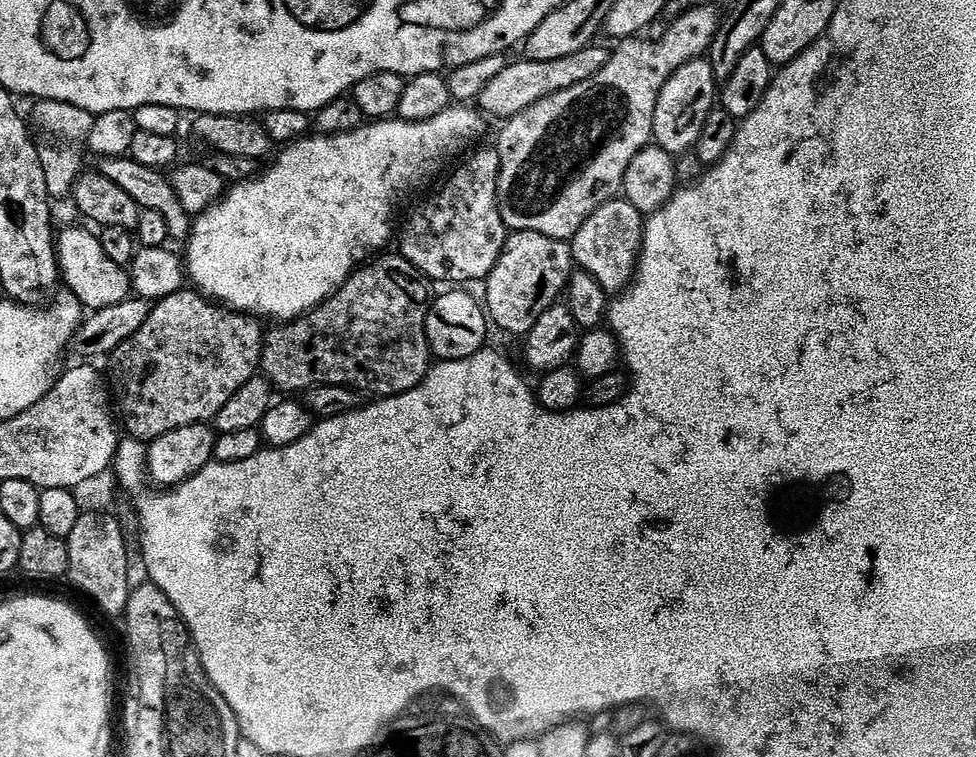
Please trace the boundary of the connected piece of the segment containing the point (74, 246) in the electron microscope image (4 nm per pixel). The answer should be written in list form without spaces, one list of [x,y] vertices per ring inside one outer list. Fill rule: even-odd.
[[[68,228],[58,236],[58,259],[63,283],[73,297],[88,310],[117,306],[129,299],[132,281],[129,273],[119,263],[107,256],[101,237],[88,228]],[[124,271],[124,272],[123,272]]]

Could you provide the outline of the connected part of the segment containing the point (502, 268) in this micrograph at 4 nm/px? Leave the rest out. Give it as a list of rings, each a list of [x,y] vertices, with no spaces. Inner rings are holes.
[[[516,230],[511,235],[505,239],[494,270],[486,277],[486,311],[495,327],[497,324],[502,331],[513,332],[517,338],[523,338],[534,322],[538,322],[540,315],[561,299],[568,287],[568,277],[574,271],[574,261],[571,247],[565,241],[537,232]]]

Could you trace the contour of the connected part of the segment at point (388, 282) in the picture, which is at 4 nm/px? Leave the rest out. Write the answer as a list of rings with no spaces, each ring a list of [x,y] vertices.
[[[403,254],[395,255],[381,255],[357,267],[352,277],[329,300],[298,320],[273,327],[276,329],[265,335],[260,368],[273,386],[279,391],[281,388],[284,394],[300,394],[309,388],[317,388],[320,384],[337,384],[357,389],[364,394],[371,388],[377,388],[379,395],[385,397],[414,390],[414,386],[428,377],[428,369],[434,360],[426,334],[430,307],[429,285],[424,273],[419,272]]]

